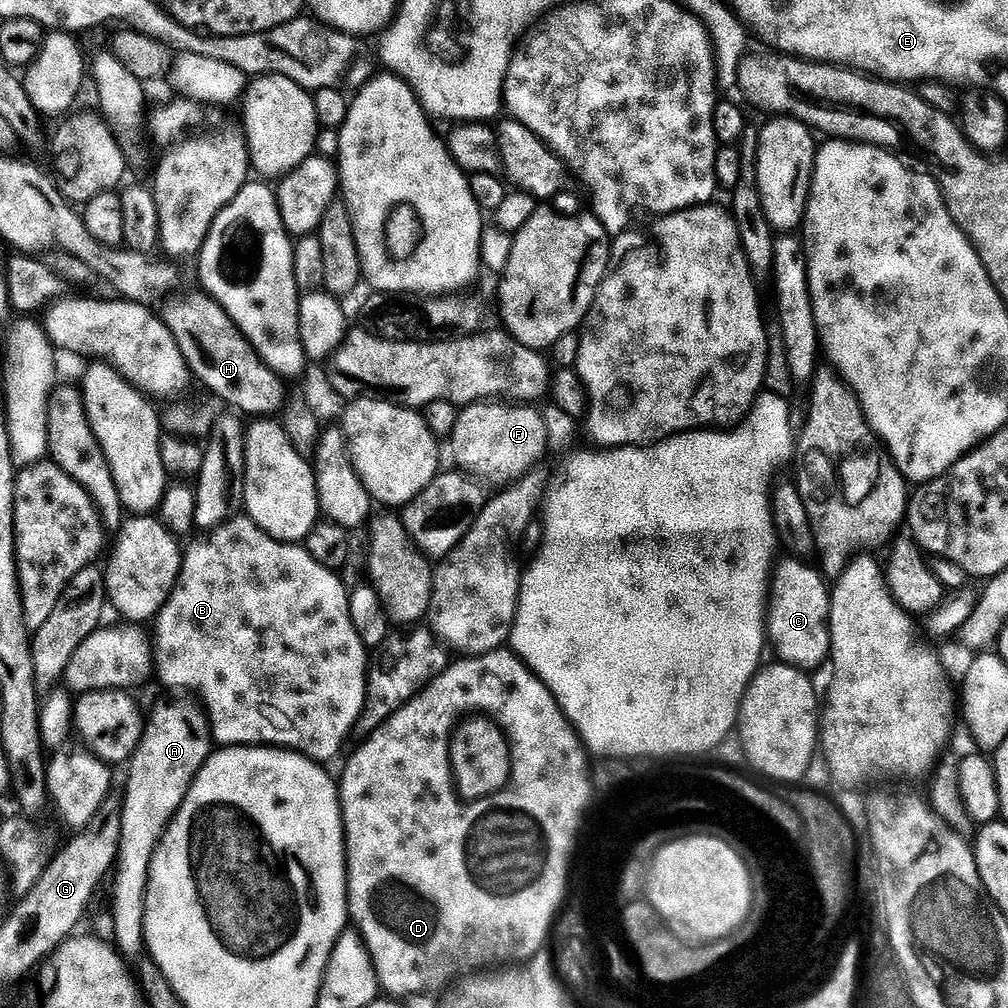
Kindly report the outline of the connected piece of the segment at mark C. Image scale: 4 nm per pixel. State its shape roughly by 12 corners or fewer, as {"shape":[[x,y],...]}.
{"shape":[[803,559],[775,565],[766,636],[813,670],[832,651],[832,597]]}

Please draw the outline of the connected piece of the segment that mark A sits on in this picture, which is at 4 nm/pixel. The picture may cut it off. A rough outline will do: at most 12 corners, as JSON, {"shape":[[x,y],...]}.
{"shape":[[193,704],[158,705],[126,768],[110,905],[145,955],[152,856],[214,751]]}

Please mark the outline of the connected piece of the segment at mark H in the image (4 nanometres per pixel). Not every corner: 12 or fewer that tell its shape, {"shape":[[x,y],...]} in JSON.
{"shape":[[200,290],[162,319],[217,401],[272,418],[285,381]]}

